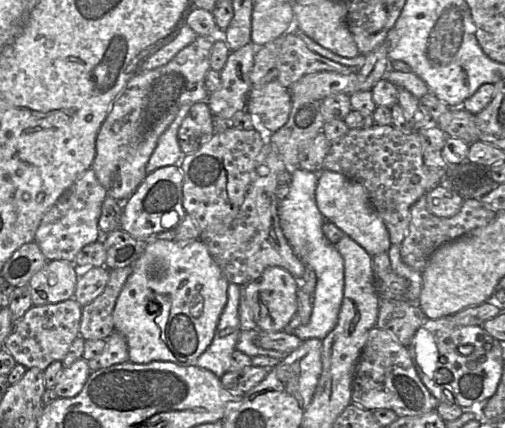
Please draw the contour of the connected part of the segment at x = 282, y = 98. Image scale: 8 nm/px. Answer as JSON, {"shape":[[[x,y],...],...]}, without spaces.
{"shape":[[[277,79],[259,87],[252,87],[246,110],[255,118],[265,134],[273,134],[288,121],[292,95]]]}

